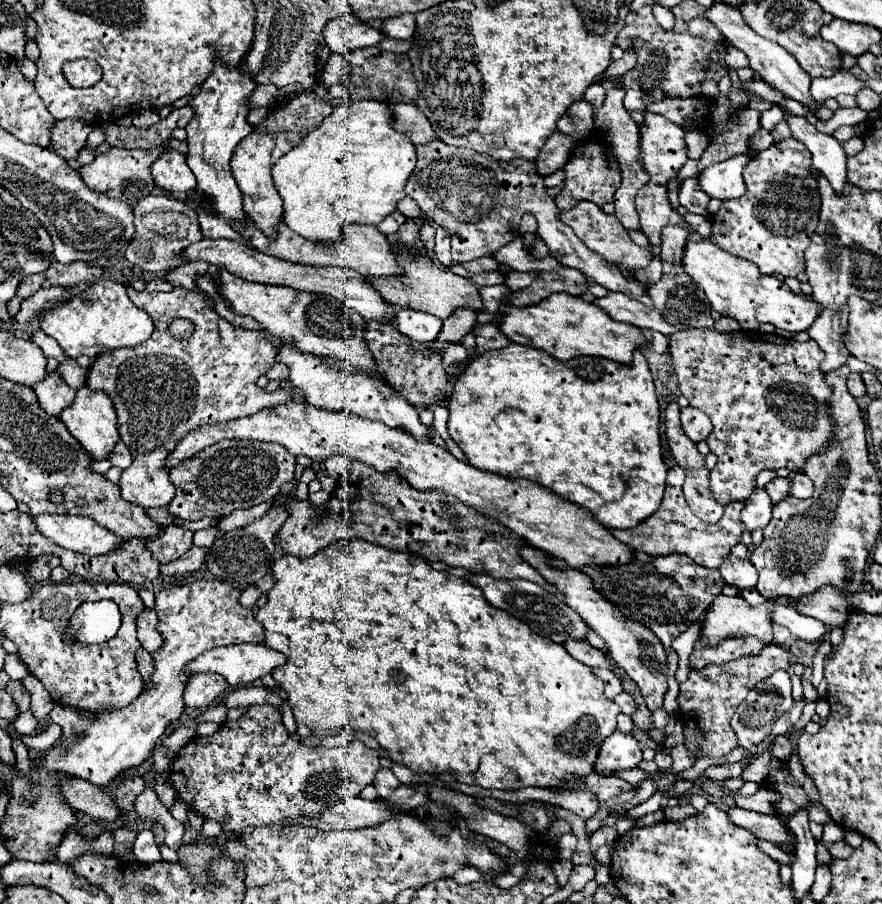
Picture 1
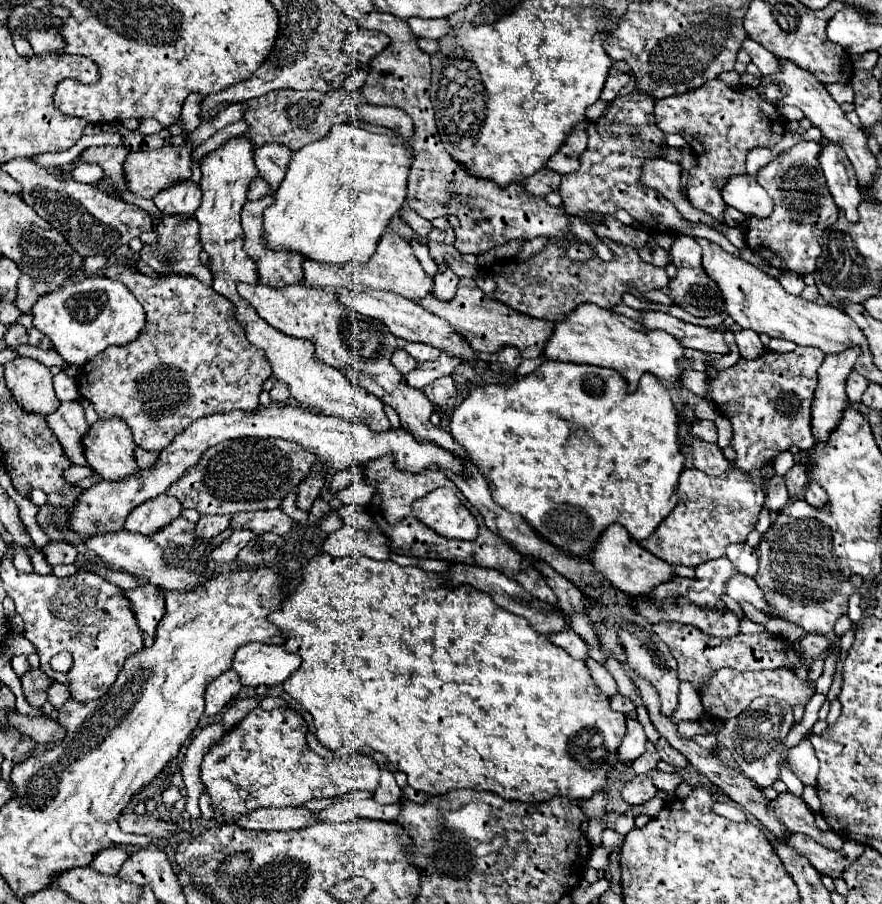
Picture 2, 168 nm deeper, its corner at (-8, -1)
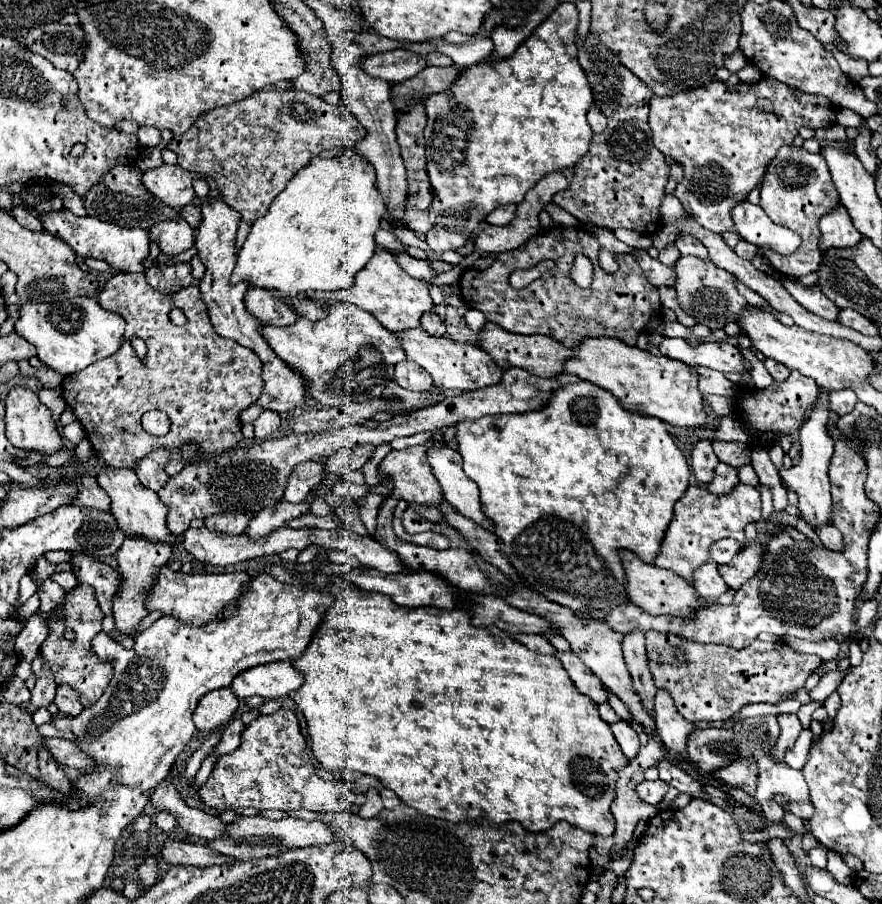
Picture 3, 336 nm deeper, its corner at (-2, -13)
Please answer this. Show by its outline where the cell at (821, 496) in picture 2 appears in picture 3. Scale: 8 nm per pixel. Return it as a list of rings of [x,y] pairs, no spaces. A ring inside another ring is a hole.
[[[827,525],[823,529],[817,531],[821,543],[827,547],[827,549],[835,549],[835,551],[843,551],[843,535],[841,531],[835,527],[835,525]]]

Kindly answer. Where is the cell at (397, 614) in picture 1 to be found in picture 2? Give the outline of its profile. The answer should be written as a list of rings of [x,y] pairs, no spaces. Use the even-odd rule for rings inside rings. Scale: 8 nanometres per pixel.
[[[319,553],[315,555],[305,567],[303,567],[303,579],[301,583],[285,597],[285,601],[281,601],[281,609],[279,611],[273,611],[269,615],[269,621],[273,625],[279,627],[279,631],[283,633],[283,649],[287,649],[289,653],[295,653],[303,659],[301,667],[283,683],[283,689],[297,701],[303,705],[303,709],[307,713],[311,713],[313,717],[313,727],[315,727],[315,735],[319,739],[319,743],[325,747],[325,749],[339,749],[339,747],[363,747],[363,745],[369,745],[371,749],[383,753],[389,763],[393,767],[397,767],[399,771],[403,771],[407,777],[409,777],[409,785],[419,789],[419,791],[425,791],[429,795],[443,795],[443,793],[449,793],[453,789],[477,789],[477,791],[491,791],[507,801],[515,799],[515,801],[527,801],[527,803],[533,803],[533,801],[549,801],[551,797],[557,797],[557,795],[563,795],[563,797],[569,797],[569,799],[589,799],[593,797],[595,791],[603,789],[605,787],[605,779],[607,779],[607,771],[617,763],[617,745],[621,745],[621,737],[625,735],[625,715],[623,713],[617,713],[611,709],[609,705],[609,697],[605,693],[599,691],[599,687],[593,683],[591,679],[591,673],[589,673],[589,667],[585,665],[585,661],[581,659],[573,659],[563,647],[559,645],[553,645],[549,641],[549,637],[541,637],[541,633],[533,631],[531,625],[527,625],[527,621],[523,617],[517,617],[505,609],[499,609],[493,599],[489,597],[489,593],[483,593],[483,591],[477,591],[473,589],[471,585],[459,585],[459,587],[451,587],[449,585],[449,579],[439,575],[439,573],[431,573],[431,571],[423,571],[421,567],[401,567],[393,561],[375,561],[375,559],[369,559],[369,557],[363,557],[363,555],[349,555],[349,557],[331,557],[327,553]]]

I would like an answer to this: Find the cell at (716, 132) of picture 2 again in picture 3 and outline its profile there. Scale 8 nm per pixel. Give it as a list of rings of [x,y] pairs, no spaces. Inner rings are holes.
[[[771,77],[751,85],[711,81],[671,97],[653,95],[649,107],[655,147],[683,165],[683,181],[677,185],[675,197],[703,229],[719,235],[733,227],[731,209],[743,203],[749,191],[761,183],[779,147],[791,145],[799,135],[799,127],[823,129],[833,125],[837,113],[837,107],[827,97],[793,95],[789,85]],[[761,97],[769,97],[773,103],[769,113],[757,107]]]

